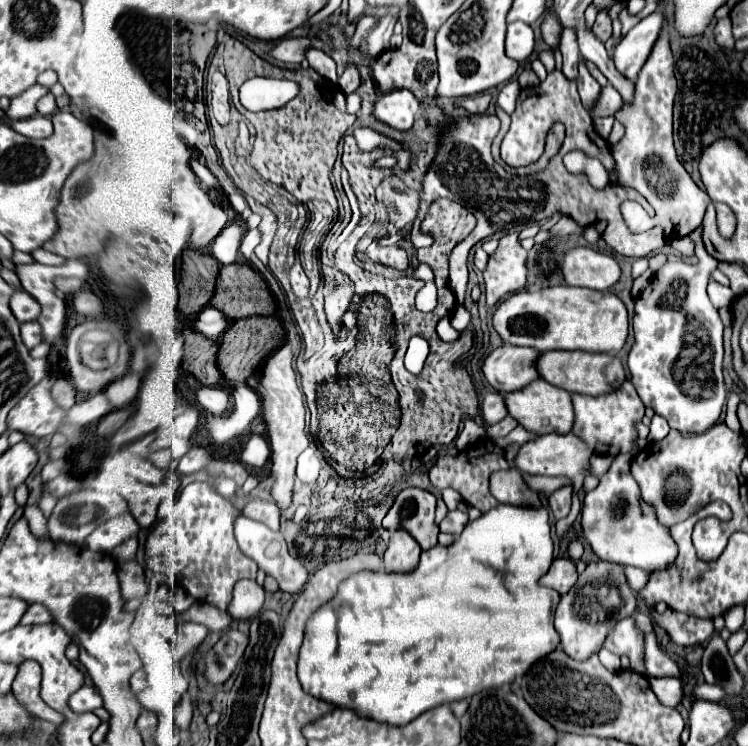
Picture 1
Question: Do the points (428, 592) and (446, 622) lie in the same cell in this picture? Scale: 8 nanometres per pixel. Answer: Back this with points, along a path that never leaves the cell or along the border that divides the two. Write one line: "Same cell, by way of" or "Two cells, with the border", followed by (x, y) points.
Same cell, by way of (434, 605)

